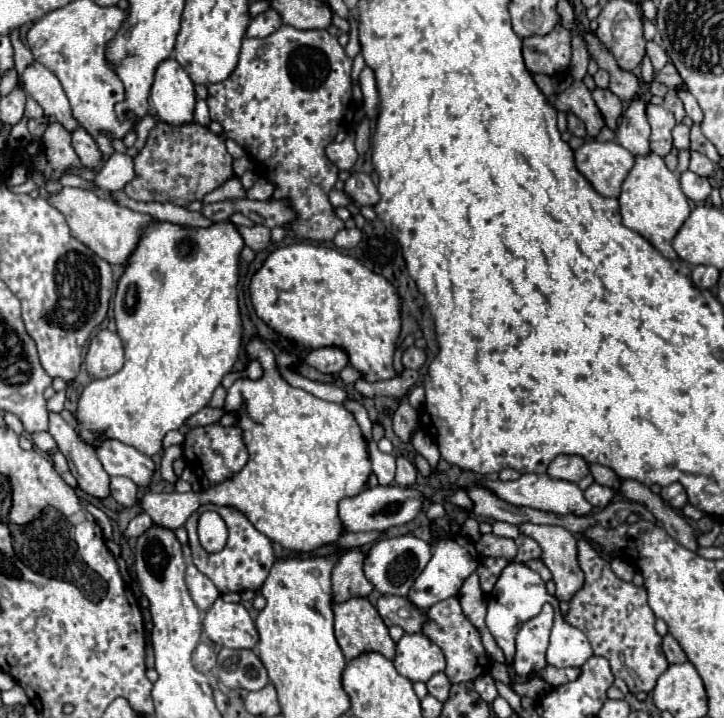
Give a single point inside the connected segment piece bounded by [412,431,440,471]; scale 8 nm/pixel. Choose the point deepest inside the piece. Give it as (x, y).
(422, 443)

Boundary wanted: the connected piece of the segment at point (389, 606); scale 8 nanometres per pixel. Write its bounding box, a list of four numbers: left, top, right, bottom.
[376,595,426,633]

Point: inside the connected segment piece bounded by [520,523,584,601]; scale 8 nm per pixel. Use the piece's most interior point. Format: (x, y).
(559, 552)

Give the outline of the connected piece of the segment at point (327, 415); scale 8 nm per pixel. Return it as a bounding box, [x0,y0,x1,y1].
[140,339,372,553]

